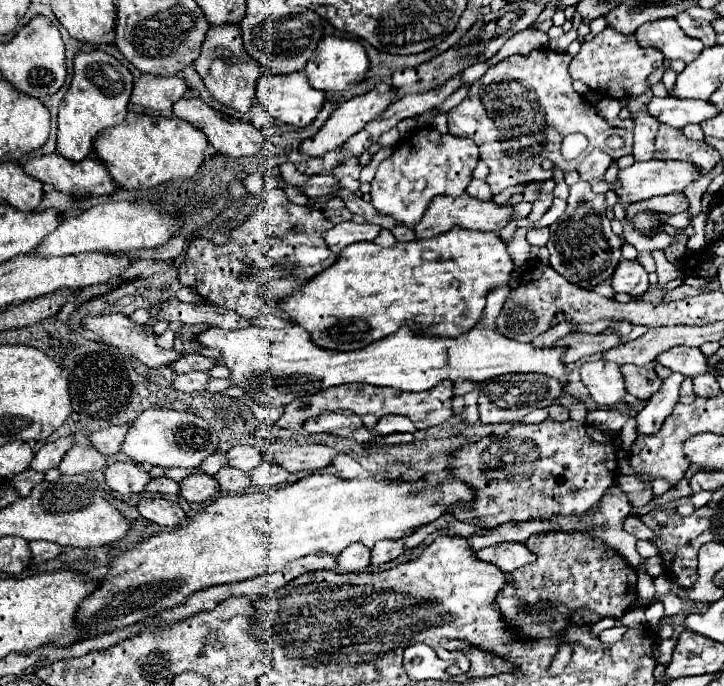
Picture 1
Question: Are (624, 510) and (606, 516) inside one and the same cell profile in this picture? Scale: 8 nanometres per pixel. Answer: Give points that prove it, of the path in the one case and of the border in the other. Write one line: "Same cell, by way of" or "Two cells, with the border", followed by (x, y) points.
Same cell, by way of (624, 508), (620, 504)

